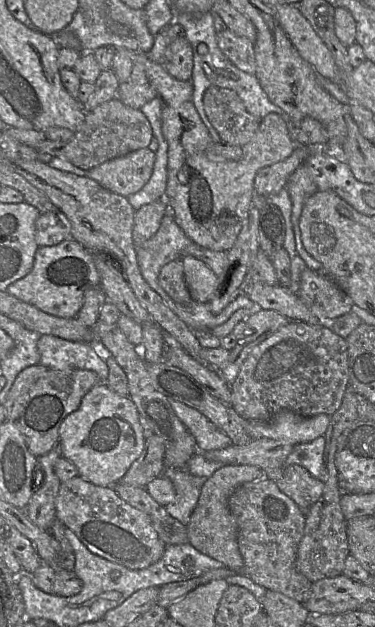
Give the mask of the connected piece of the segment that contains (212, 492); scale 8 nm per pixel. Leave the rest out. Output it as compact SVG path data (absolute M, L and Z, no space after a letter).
M226 465L216 470L203 484L197 505L187 523L188 543L201 553L223 563L234 571L244 565L238 547L238 524L232 515L228 500L233 491L240 485L264 477L264 471L249 465Z

